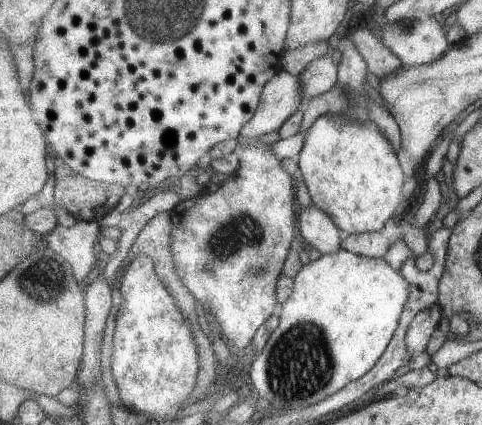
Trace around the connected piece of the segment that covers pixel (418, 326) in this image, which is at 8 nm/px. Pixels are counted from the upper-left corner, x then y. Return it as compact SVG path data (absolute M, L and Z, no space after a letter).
M439 303L432 304L415 315L406 336L407 350L412 357L419 356L426 351L430 337L438 328L443 316L442 306Z

